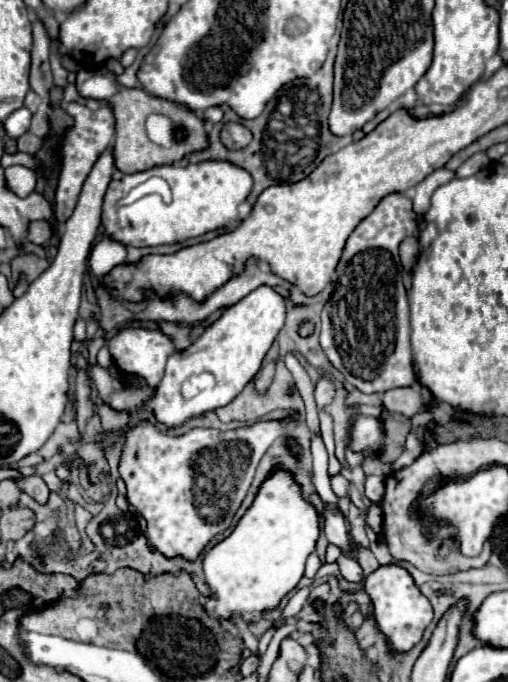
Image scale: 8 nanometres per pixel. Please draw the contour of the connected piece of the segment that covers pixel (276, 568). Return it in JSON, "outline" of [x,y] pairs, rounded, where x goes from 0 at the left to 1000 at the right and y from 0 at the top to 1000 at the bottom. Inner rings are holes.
{"outline":[[[541,683],[514,707],[498,739],[463,777],[400,815],[400,845],[415,862],[411,874],[396,874],[404,897],[459,909],[463,903],[541,894],[596,848],[600,824],[620,809],[628,780],[628,751],[596,727],[577,692]]]}

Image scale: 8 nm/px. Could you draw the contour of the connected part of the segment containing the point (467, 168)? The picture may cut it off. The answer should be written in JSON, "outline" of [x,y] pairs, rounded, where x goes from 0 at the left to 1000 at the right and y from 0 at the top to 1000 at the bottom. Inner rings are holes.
{"outline":[[[939,223],[939,229],[927,229],[915,240],[907,240],[907,246],[900,249],[900,261],[915,261],[915,258],[931,258],[943,249],[959,246],[967,240],[967,235],[959,232],[955,223]]]}

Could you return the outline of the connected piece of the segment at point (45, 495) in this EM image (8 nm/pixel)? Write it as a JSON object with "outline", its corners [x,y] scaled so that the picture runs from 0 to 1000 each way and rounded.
{"outline":[[[57,698],[49,704],[33,704],[33,710],[37,710],[37,716],[45,721],[53,721],[77,739],[93,739],[100,721],[96,721],[96,716],[93,716],[93,710],[89,710],[89,704],[81,698]]]}

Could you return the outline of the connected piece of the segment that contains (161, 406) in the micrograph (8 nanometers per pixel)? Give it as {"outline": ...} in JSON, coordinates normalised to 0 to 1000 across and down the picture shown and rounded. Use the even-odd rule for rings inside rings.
{"outline":[[[514,419],[474,437],[467,446],[447,452],[435,466],[427,466],[404,487],[364,513],[341,516],[329,528],[321,557],[301,569],[301,581],[278,592],[281,601],[301,604],[313,622],[329,628],[348,628],[376,613],[392,613],[423,598],[447,595],[463,587],[463,581],[502,554],[510,545],[526,513],[533,510],[537,499],[545,496],[549,484],[561,472],[561,440],[537,422]],[[396,543],[411,543],[427,554],[427,566],[419,572],[396,575],[392,581],[360,589],[352,578],[352,566],[376,548],[392,548]]]}

